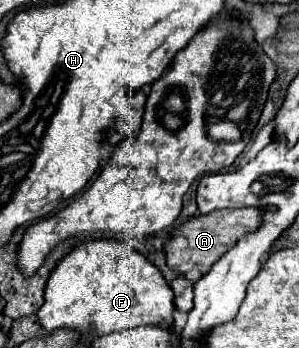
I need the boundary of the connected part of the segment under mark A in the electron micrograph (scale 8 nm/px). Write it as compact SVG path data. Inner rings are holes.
M241 207L241 209L217 209L203 217L193 217L187 223L173 229L171 241L165 245L167 253L167 265L175 271L185 275L193 267L197 267L201 273L207 273L217 259L221 259L227 251L231 251L237 245L237 239L243 239L245 235L257 231L261 227L261 209L259 207Z

